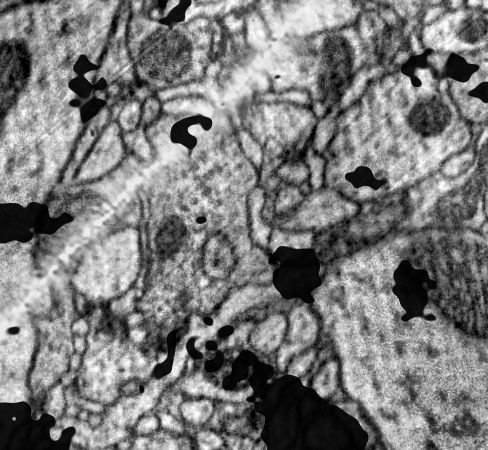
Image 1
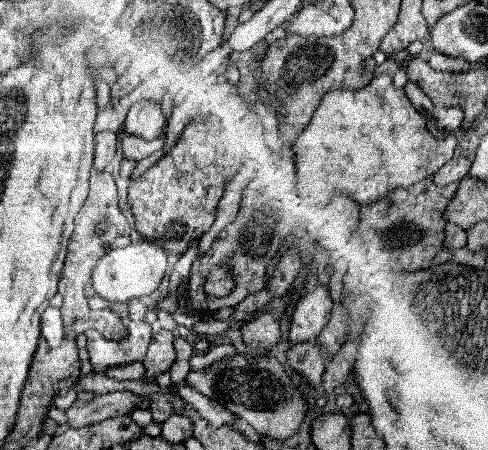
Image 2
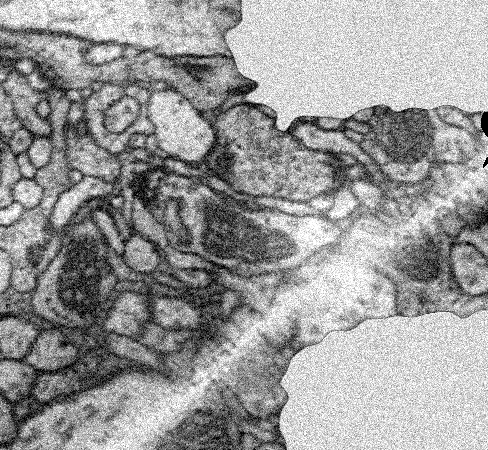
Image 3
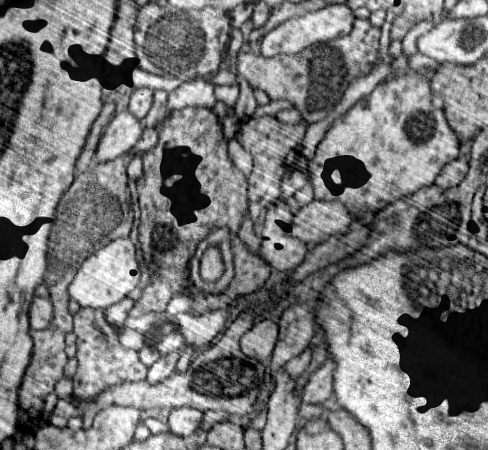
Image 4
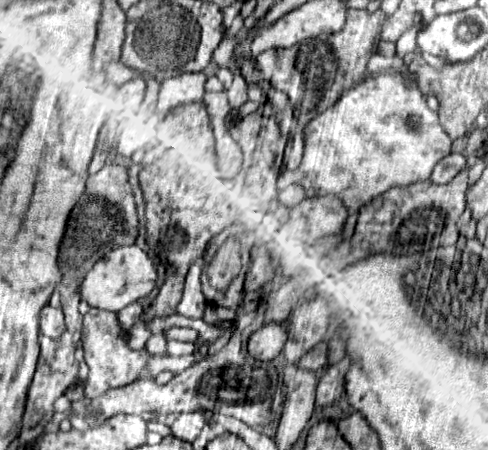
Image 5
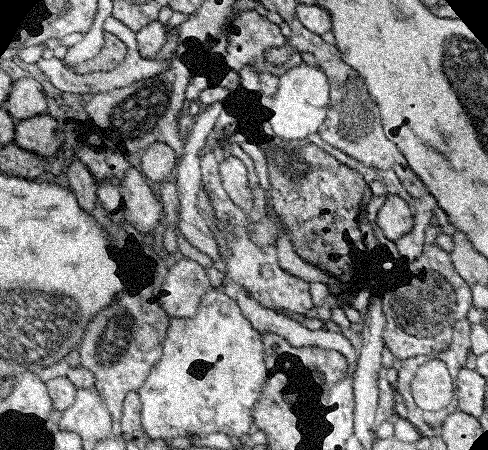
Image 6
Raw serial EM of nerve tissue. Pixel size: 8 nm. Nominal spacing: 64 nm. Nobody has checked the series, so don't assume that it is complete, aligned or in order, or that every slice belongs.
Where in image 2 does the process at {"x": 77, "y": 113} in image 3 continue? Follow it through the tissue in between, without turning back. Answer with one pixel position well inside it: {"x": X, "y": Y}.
{"x": 135, "y": 370}

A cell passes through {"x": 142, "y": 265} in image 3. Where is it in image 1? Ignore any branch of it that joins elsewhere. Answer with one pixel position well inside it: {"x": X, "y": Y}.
{"x": 267, "y": 338}

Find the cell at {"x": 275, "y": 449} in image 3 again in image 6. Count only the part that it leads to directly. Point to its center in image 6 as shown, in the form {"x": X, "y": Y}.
{"x": 61, "y": 392}

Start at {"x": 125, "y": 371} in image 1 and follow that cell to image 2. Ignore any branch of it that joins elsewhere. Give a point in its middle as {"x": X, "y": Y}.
{"x": 103, "y": 353}

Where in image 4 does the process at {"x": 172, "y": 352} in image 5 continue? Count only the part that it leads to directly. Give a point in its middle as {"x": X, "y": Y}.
{"x": 165, "y": 345}

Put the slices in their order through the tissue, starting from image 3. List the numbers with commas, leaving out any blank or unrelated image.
3, 2, 6, 5, 4, 1

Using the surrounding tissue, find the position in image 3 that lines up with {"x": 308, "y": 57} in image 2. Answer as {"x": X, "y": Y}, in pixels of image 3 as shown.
{"x": 424, "y": 255}

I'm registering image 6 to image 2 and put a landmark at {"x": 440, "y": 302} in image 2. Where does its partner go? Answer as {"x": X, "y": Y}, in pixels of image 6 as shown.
{"x": 43, "y": 313}

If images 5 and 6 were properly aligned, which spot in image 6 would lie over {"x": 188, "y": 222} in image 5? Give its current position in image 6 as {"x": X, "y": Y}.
{"x": 294, "y": 185}

